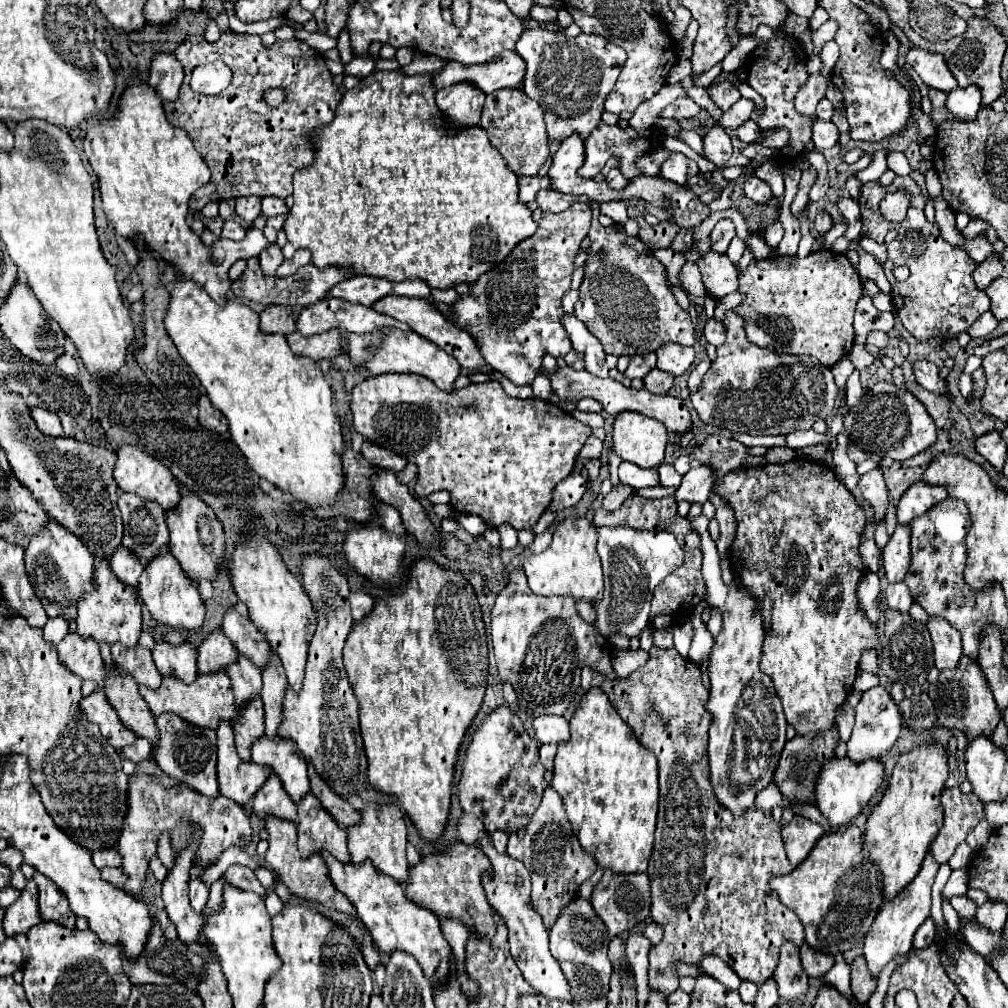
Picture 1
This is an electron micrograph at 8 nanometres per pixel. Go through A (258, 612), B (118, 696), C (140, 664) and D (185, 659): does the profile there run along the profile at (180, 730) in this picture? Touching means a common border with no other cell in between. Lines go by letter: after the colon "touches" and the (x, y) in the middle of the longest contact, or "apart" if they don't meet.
A: apart
B: touches (159, 732)
C: apart
D: apart

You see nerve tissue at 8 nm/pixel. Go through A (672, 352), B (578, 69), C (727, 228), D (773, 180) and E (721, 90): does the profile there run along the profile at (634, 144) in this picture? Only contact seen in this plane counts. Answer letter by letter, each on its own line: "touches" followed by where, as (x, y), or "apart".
A: apart
B: touches (592, 130)
C: apart
D: apart
E: apart

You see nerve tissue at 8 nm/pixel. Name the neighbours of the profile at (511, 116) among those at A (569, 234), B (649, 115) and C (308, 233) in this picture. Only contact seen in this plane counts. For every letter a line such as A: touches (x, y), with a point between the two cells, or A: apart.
A: apart
B: apart
C: touches (497, 151)

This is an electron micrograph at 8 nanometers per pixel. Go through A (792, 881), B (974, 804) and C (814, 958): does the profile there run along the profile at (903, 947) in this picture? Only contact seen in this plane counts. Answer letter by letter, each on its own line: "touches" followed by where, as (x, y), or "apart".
A: touches (872, 924)
B: touches (934, 857)
C: apart

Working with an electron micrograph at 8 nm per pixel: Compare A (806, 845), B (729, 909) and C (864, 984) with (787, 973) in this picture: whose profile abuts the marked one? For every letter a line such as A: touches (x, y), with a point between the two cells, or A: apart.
A: apart
B: touches (779, 954)
C: apart

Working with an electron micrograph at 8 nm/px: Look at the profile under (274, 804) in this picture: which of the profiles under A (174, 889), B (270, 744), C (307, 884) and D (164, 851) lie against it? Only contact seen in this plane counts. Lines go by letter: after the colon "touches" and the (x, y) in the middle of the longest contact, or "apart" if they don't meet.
A: apart
B: touches (284, 789)
C: touches (279, 820)
D: apart

